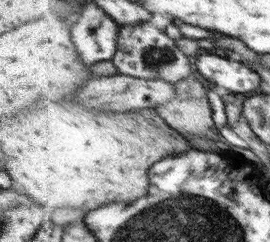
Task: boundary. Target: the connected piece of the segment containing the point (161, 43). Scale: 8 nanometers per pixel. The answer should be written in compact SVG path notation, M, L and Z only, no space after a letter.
M141 21L133 23L133 25L121 25L119 29L119 47L117 53L113 57L114 66L121 75L129 75L143 80L167 80L167 82L178 83L185 78L189 78L191 74L196 80L205 86L207 92L207 100L211 104L213 110L213 120L217 128L226 127L225 104L221 98L210 89L210 83L196 69L187 56L177 45L176 40L169 38L163 30L159 30L157 26L153 26L151 21Z

